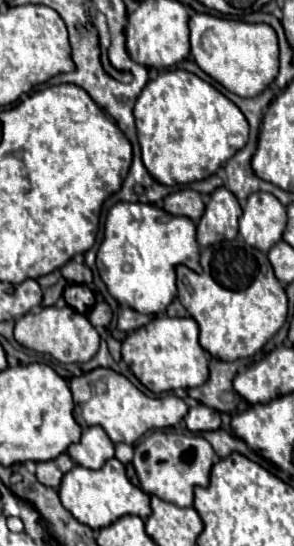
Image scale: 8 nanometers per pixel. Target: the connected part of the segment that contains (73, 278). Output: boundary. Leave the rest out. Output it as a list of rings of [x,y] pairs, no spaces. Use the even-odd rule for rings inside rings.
[[[69,261],[67,265],[63,265],[61,275],[71,283],[81,283],[81,285],[89,285],[93,281],[91,269],[85,263],[75,263],[75,261]]]

